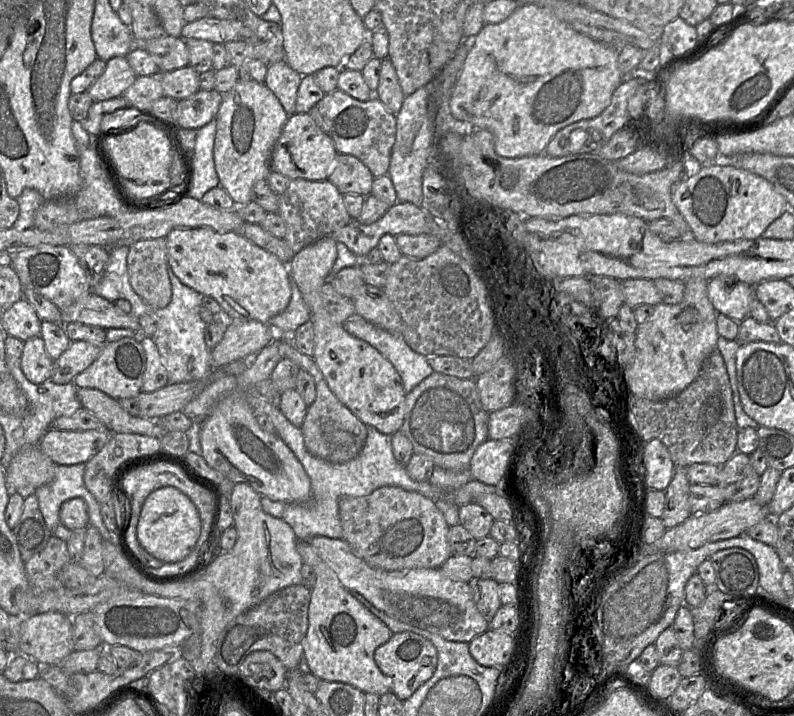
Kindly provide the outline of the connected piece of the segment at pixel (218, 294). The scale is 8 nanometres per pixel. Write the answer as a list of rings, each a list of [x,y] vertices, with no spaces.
[[[174,229],[166,236],[166,242],[168,264],[177,278],[201,295],[215,299],[226,319],[267,324],[288,306],[291,298],[288,266],[238,232]]]

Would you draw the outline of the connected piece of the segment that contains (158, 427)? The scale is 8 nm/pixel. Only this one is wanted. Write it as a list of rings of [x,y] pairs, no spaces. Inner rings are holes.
[[[78,388],[77,398],[81,407],[95,415],[111,433],[132,433],[161,438],[167,431],[161,423],[130,415],[118,400],[90,388]]]

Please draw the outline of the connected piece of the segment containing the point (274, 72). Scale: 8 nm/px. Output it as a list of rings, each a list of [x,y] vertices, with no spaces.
[[[285,60],[268,66],[265,85],[275,94],[288,115],[296,113],[295,104],[301,80],[302,76]]]

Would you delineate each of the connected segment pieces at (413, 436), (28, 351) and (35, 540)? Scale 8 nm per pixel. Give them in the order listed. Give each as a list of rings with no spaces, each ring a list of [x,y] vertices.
[[[433,372],[406,394],[405,417],[402,432],[412,444],[414,454],[429,457],[435,466],[451,471],[469,470],[471,458],[483,442],[488,439],[489,413],[482,408],[476,379],[459,379]]]
[[[40,335],[24,342],[20,367],[25,377],[34,384],[40,384],[51,379],[54,360],[47,354]]]
[[[35,493],[24,498],[22,515],[12,532],[24,562],[46,546],[51,535]]]

